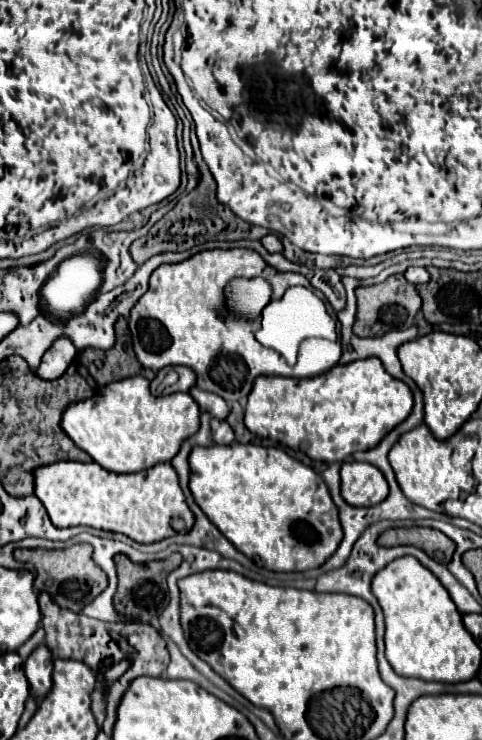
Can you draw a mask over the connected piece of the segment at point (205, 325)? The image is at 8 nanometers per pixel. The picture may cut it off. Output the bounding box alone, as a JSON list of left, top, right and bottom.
[128,249,342,403]

